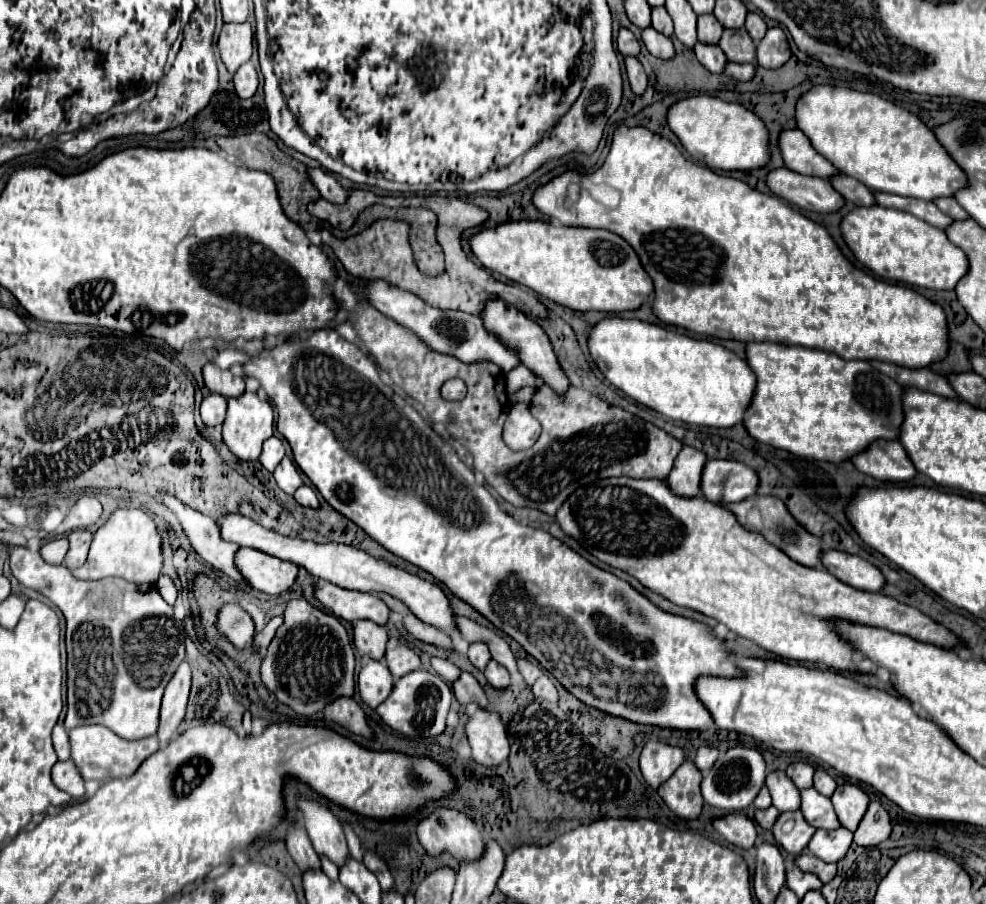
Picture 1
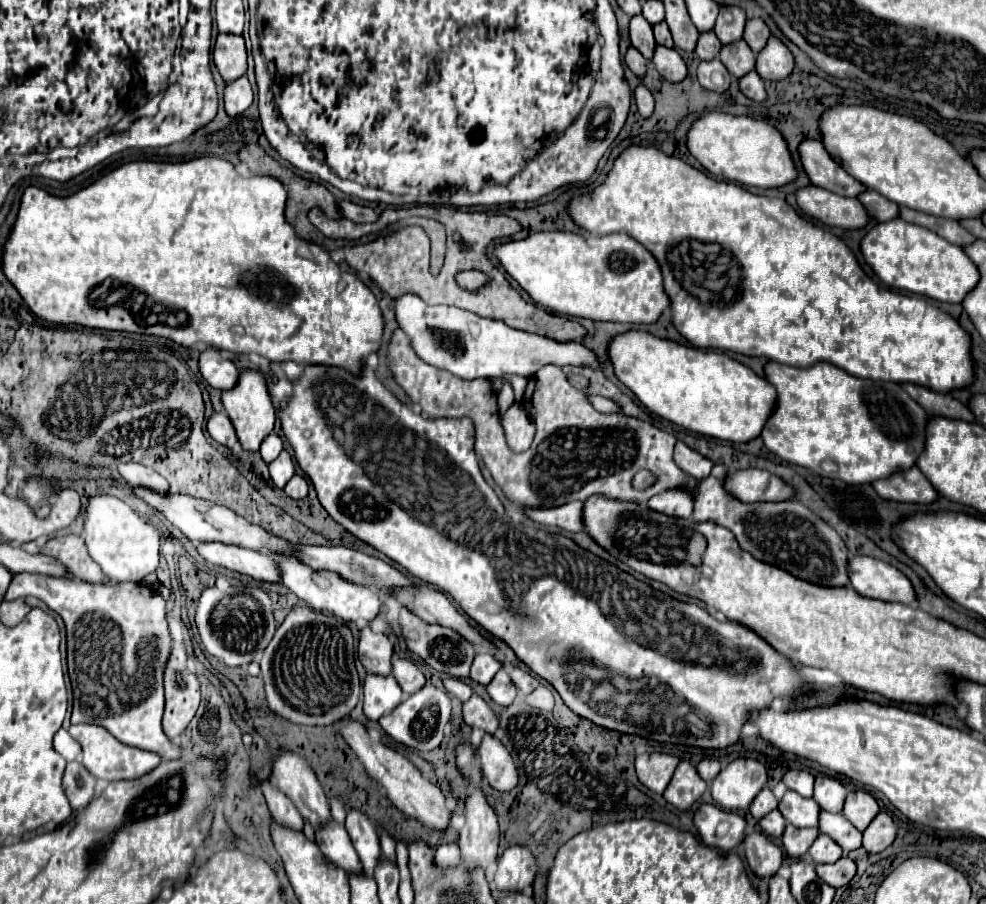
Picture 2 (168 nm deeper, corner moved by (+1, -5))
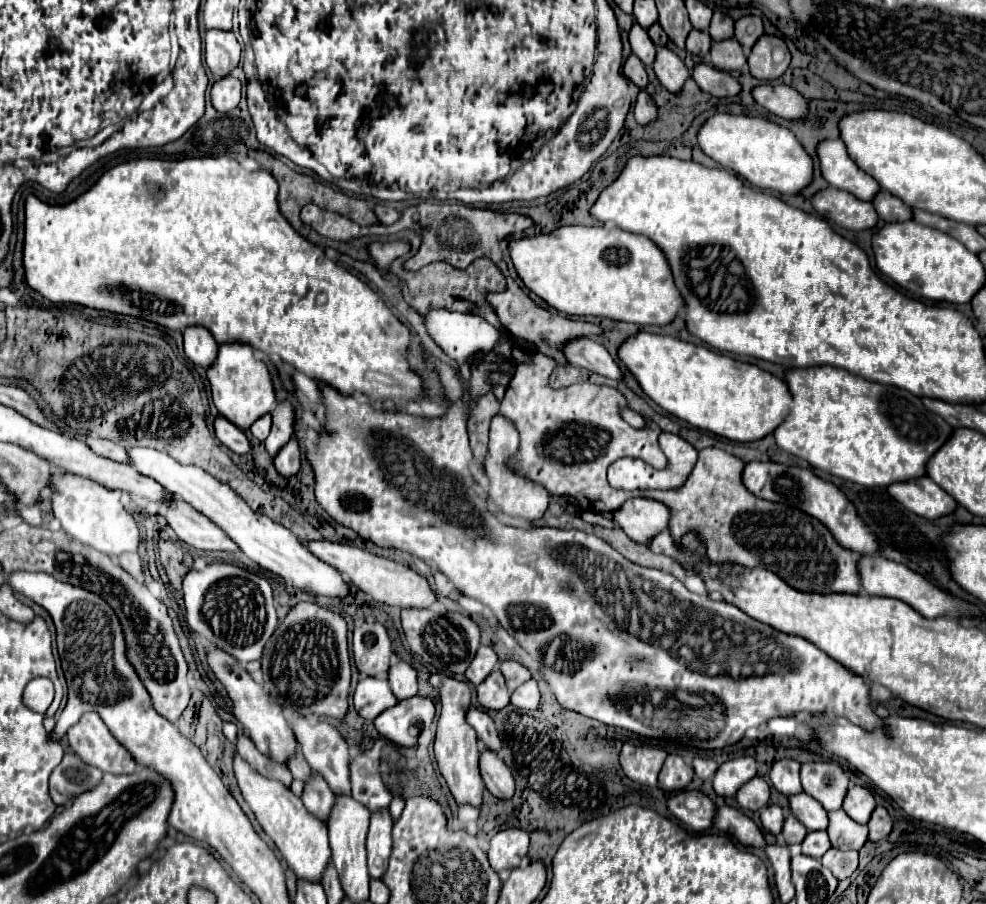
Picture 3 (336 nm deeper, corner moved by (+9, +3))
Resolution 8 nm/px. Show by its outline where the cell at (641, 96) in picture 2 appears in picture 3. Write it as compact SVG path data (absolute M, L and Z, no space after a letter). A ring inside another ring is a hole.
M642 90L638 94L636 106L634 106L634 116L636 116L636 122L640 126L646 126L646 124L658 120L658 106L656 106L656 102L652 100L652 96L646 90Z

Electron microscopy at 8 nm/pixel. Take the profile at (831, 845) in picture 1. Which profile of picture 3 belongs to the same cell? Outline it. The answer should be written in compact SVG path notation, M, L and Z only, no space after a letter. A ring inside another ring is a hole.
M824 830L808 832L808 836L802 842L802 854L812 856L812 858L822 858L822 854L826 854L826 850L830 850L828 834Z

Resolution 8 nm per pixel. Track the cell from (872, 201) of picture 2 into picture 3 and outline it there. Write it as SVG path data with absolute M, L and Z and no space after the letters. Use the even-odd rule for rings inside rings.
M884 190L878 192L878 196L874 198L872 204L884 222L896 222L896 220L908 222L908 220L912 220L912 210L900 198L896 198Z

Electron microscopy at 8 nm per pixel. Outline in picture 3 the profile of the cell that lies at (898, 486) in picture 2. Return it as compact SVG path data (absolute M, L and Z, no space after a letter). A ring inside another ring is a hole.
M920 478L914 482L900 482L894 486L888 486L888 492L906 510L910 510L926 520L938 520L942 516L948 516L958 506L954 502L954 498L950 498L950 494L946 494L930 478Z

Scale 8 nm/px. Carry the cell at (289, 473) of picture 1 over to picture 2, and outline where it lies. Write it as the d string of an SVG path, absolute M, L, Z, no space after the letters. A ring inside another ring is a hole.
M286 450L270 464L270 476L278 488L284 488L286 482L294 476L294 462Z

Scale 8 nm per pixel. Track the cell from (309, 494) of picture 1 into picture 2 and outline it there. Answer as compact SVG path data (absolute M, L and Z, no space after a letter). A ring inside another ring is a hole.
M294 476L294 478L286 484L284 492L286 492L286 496L290 496L292 500L302 500L302 498L308 496L308 484L306 484L306 480L304 480L302 476Z

